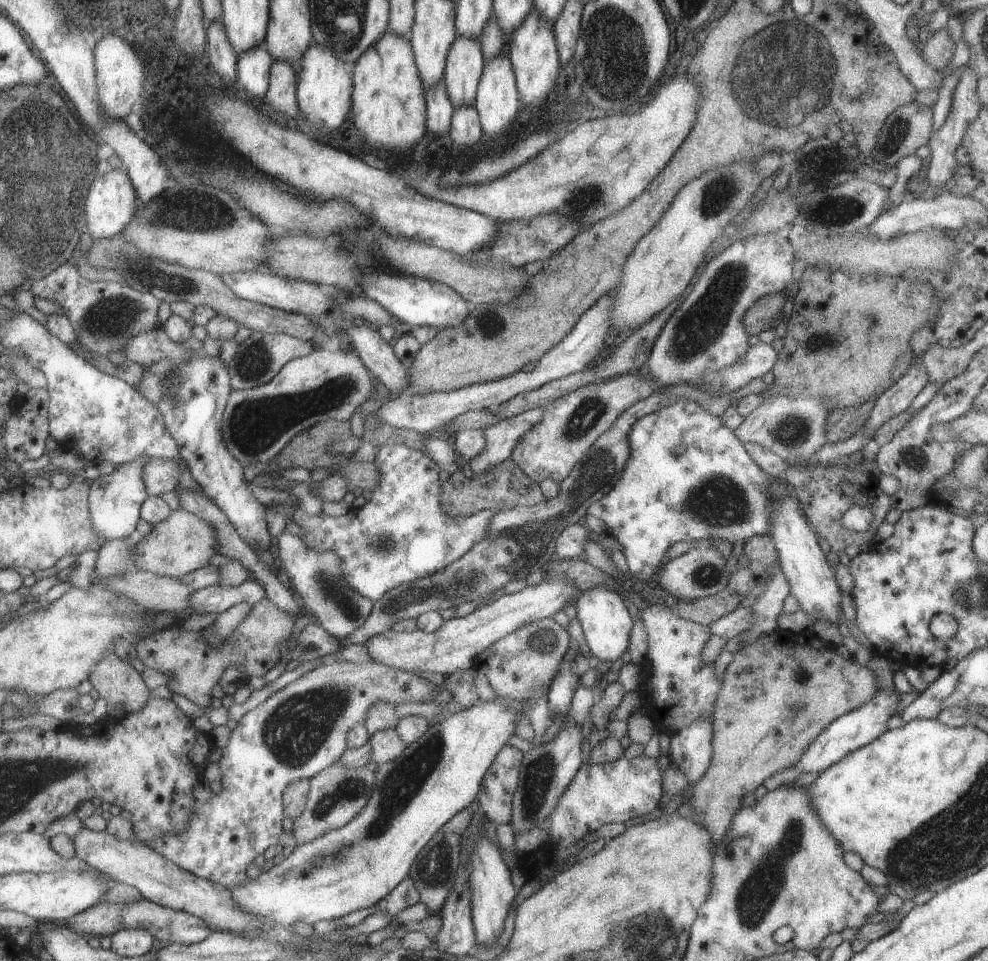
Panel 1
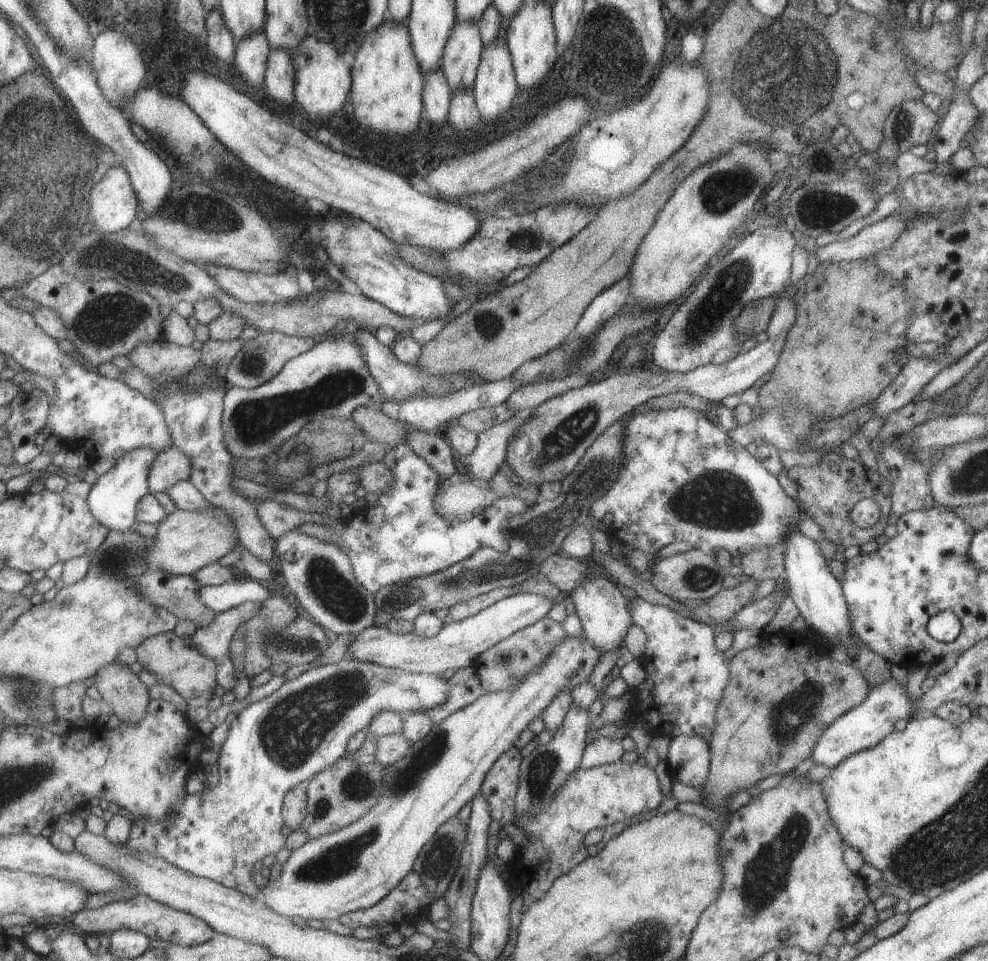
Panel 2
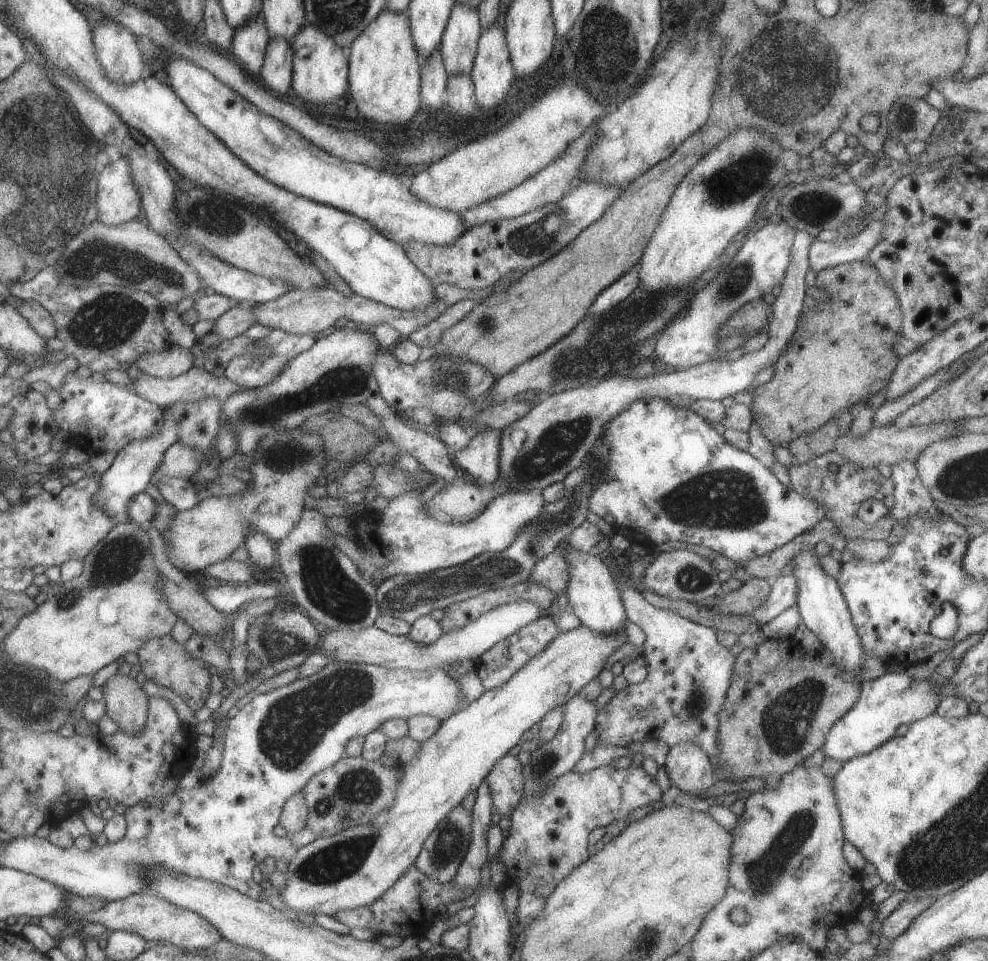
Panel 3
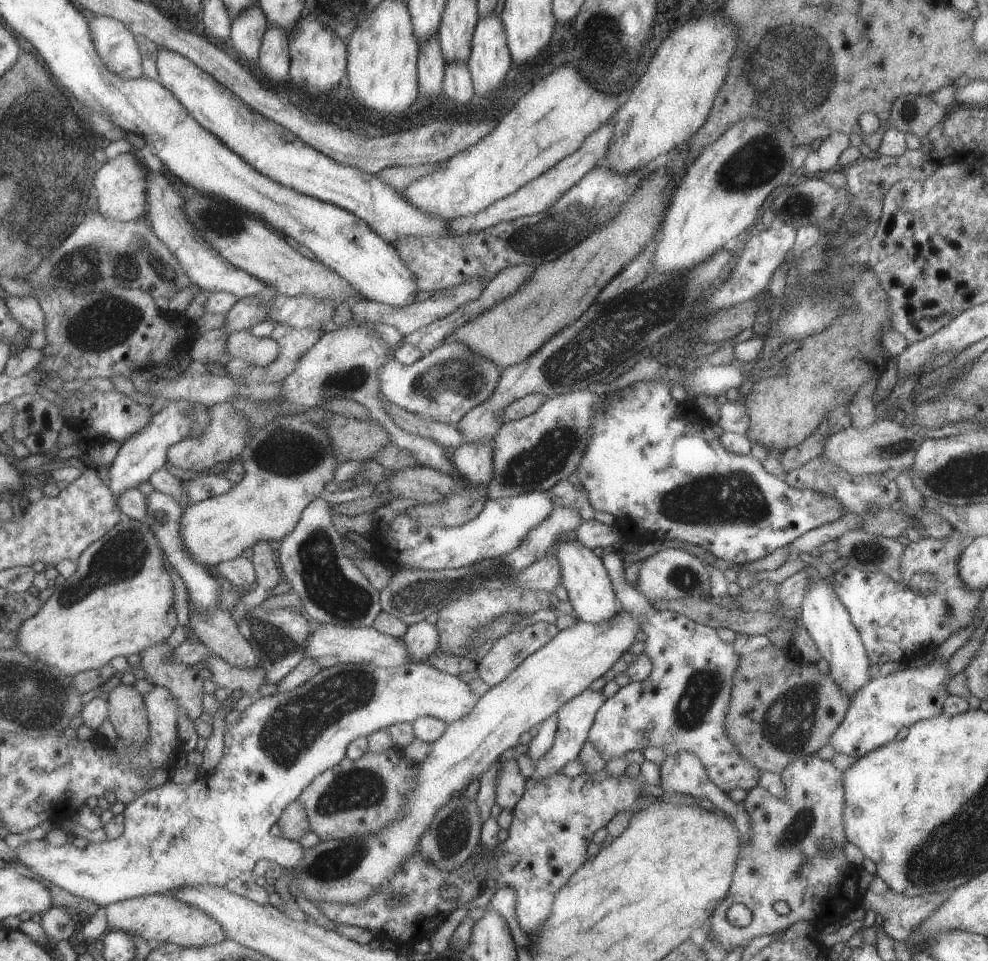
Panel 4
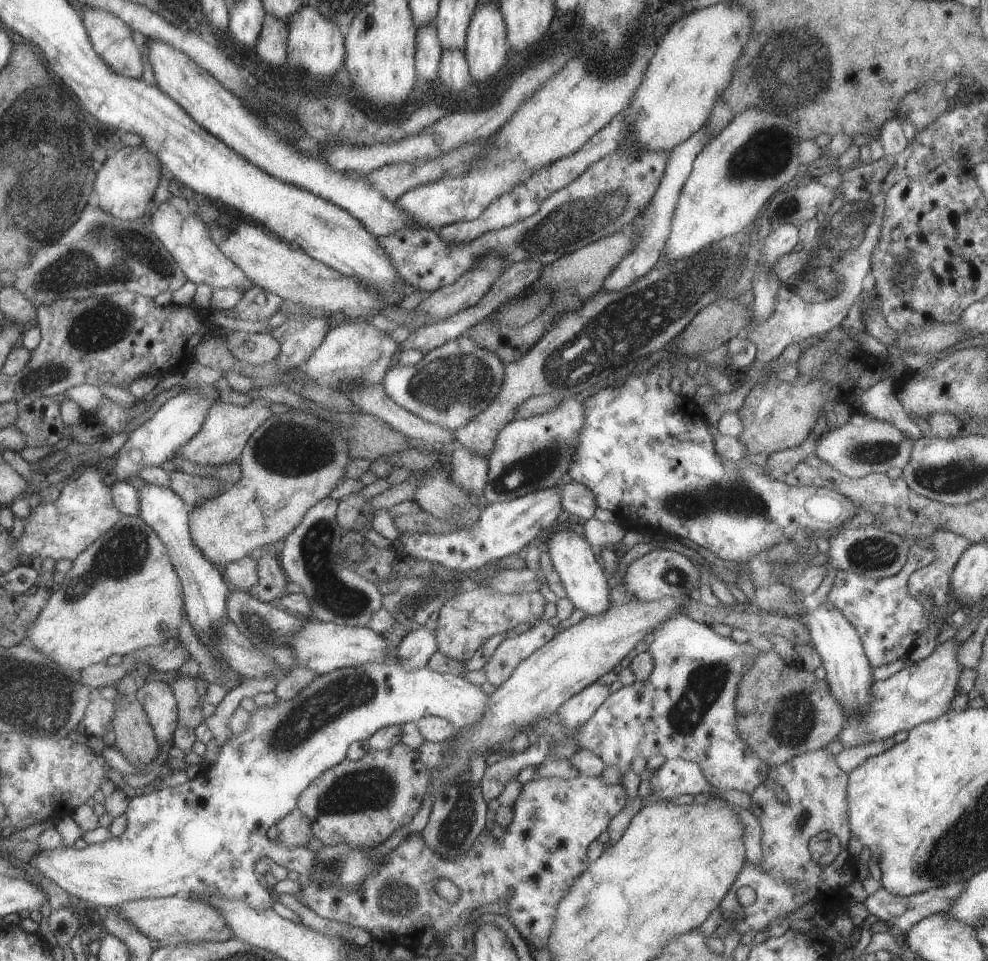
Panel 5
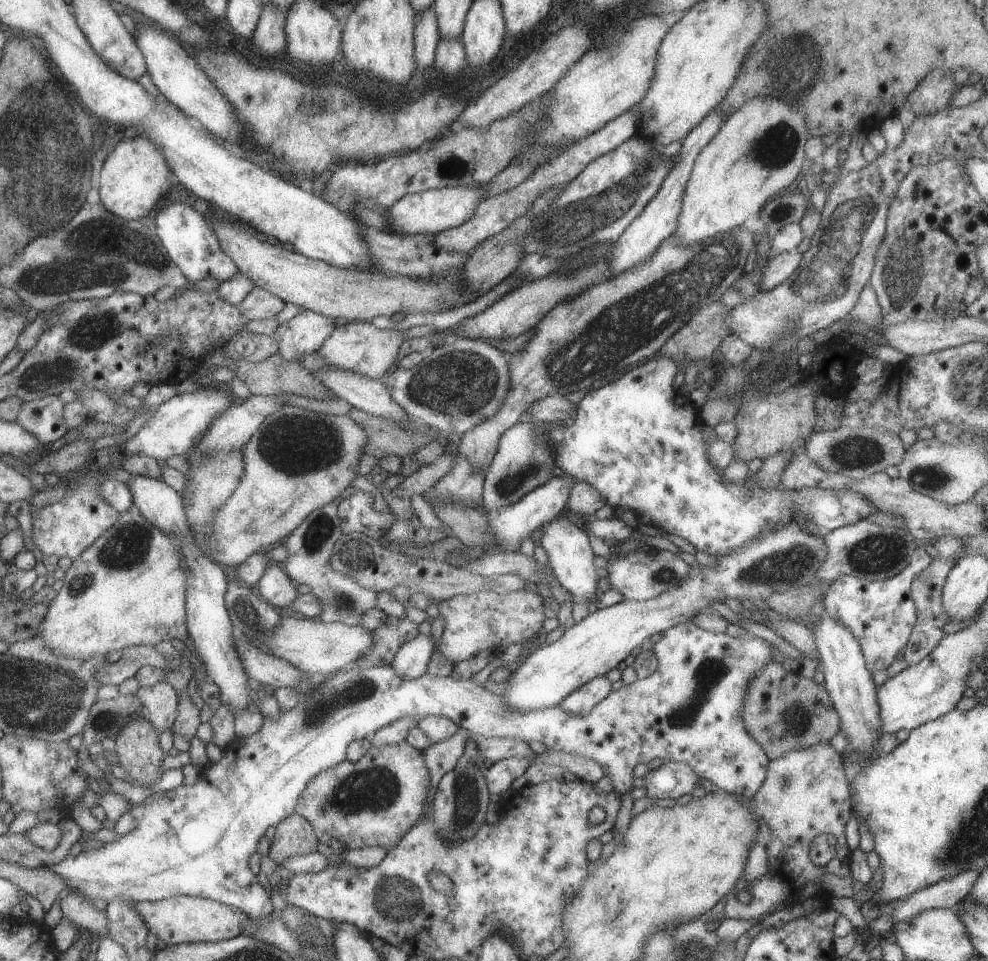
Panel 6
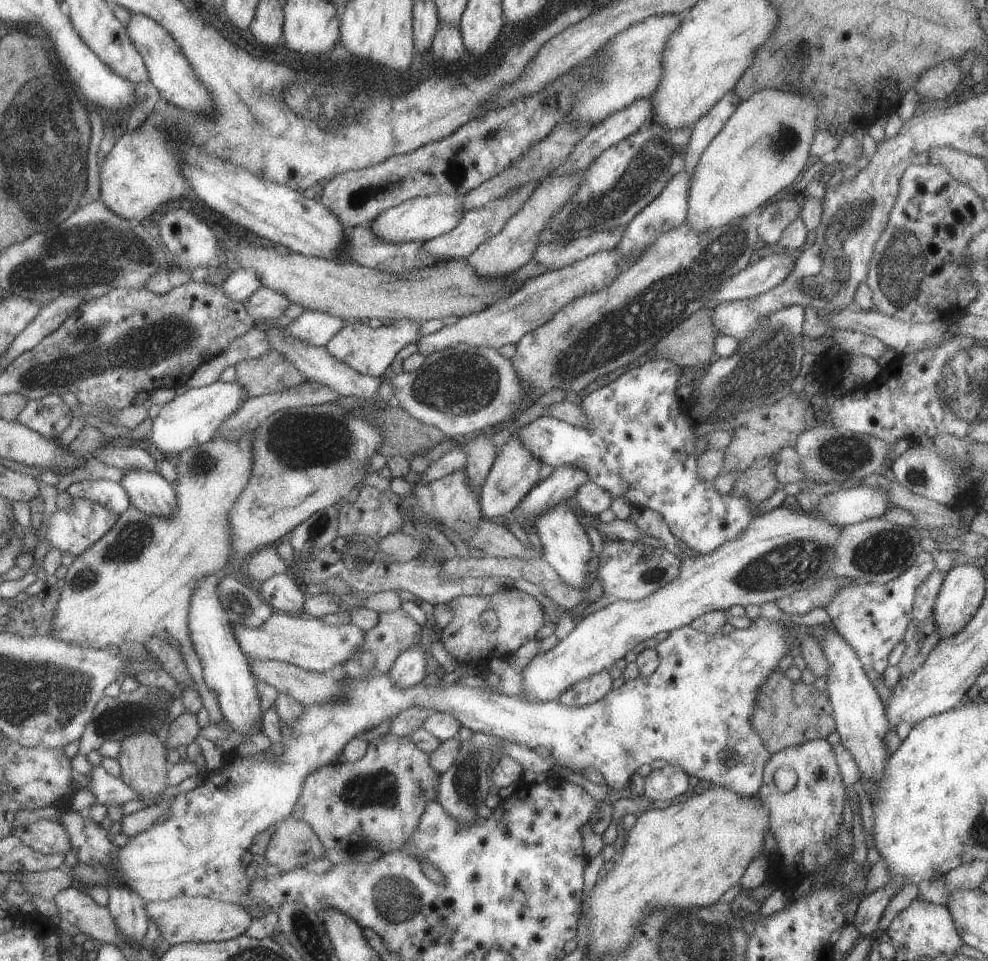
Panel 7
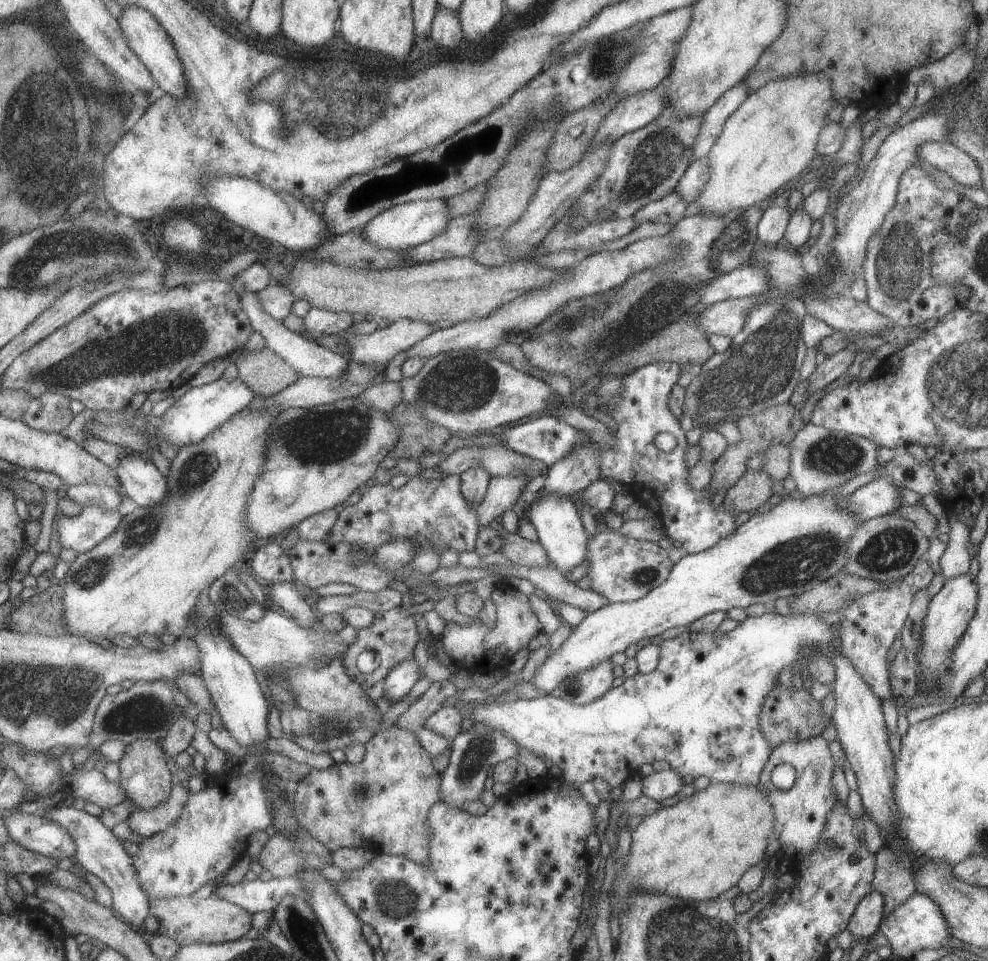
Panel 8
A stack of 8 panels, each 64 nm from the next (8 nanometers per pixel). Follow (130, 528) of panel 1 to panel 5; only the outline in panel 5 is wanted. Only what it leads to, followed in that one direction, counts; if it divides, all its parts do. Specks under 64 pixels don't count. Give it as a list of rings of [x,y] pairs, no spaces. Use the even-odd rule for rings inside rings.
[[[177,393],[167,399],[158,410],[143,424],[128,434],[121,448],[116,452],[117,457],[112,472],[116,480],[126,481],[131,476],[137,476],[141,468],[159,466],[165,460],[170,460],[177,448],[181,448],[185,442],[189,442],[199,430],[201,424],[207,418],[207,410],[217,404],[218,398],[205,400],[195,394]]]

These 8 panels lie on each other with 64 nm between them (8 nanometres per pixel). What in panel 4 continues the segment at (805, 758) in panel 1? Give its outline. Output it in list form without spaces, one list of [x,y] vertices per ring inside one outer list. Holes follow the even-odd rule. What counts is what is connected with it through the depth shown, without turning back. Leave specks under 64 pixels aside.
[[[931,658],[927,664],[921,667],[905,667],[887,676],[870,678],[869,682],[859,688],[853,698],[850,698],[845,718],[833,730],[833,734],[828,736],[829,744],[833,746],[835,753],[859,758],[866,752],[891,742],[902,726],[908,728],[920,720],[939,716],[942,712],[943,702],[951,693],[950,690],[947,691],[946,687],[952,676],[953,674],[947,670],[947,659],[943,661],[942,659]]]

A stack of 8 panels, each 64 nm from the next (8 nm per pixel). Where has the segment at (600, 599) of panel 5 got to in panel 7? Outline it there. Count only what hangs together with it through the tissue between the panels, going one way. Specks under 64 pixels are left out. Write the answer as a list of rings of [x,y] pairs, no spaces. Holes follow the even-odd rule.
[[[563,503],[549,508],[545,514],[539,514],[533,520],[532,527],[537,532],[544,561],[567,586],[575,590],[586,590],[590,582],[585,580],[587,578],[585,568],[593,548],[589,545],[584,528],[577,520],[577,510],[573,504]]]

